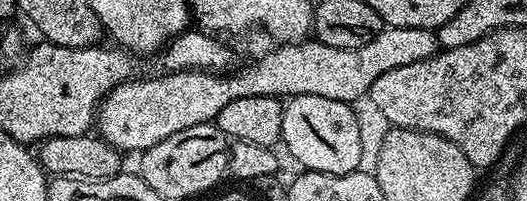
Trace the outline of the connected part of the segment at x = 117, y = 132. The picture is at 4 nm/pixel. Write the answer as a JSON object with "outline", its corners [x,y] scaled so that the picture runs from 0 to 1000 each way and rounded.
{"outline":[[[732,129],[719,159],[719,179],[712,179],[712,199],[704,199],[704,219],[689,219],[689,239],[628,239],[600,199],[533,219],[524,239],[528,249],[499,274],[490,308],[480,308],[459,348],[450,338],[427,363],[395,348],[336,348],[311,363],[309,388],[264,393],[262,383],[258,398],[230,408],[192,502],[180,592],[182,642],[190,682],[231,756],[243,756],[243,746],[271,756],[302,716],[302,697],[317,697],[317,677],[332,657],[347,657],[347,637],[370,637],[370,617],[404,607],[416,577],[416,557],[423,557],[423,537],[438,517],[438,498],[461,498],[461,478],[514,478],[535,498],[560,478],[620,478],[620,498],[670,517],[698,473],[704,418],[712,418],[712,398],[719,398],[727,358],[742,358],[742,338],[765,338],[772,318],[795,318],[795,299],[810,299],[833,244],[824,154],[755,129]]]}

